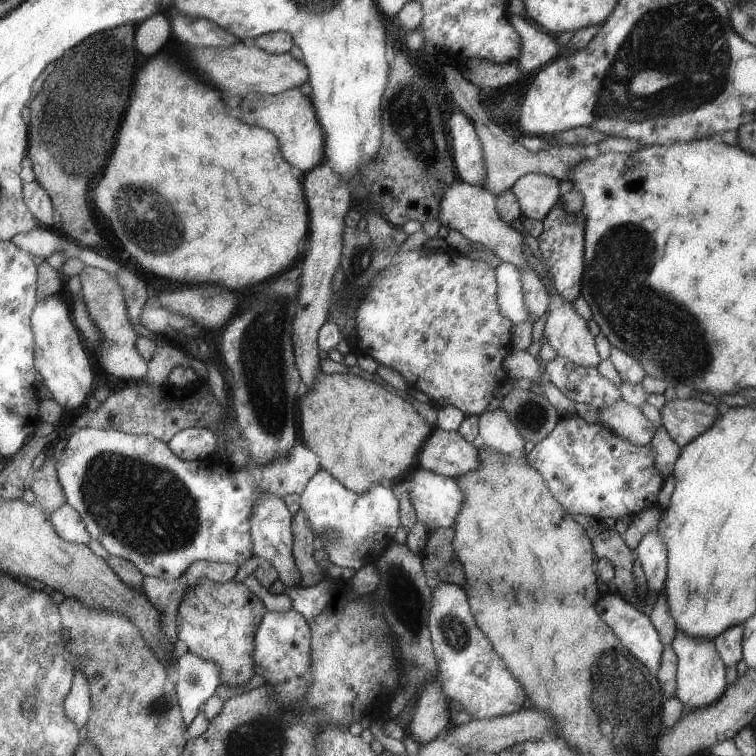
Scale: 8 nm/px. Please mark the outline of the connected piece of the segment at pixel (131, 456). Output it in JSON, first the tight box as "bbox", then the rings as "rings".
{"bbox":[55,427,321,581],"rings":[[[90,427],[76,430],[68,438],[68,443],[62,453],[56,455],[55,459],[57,477],[64,491],[66,503],[80,513],[91,538],[97,540],[108,551],[109,555],[123,558],[135,564],[136,568],[144,574],[144,577],[156,577],[166,581],[181,577],[194,563],[200,560],[212,563],[236,564],[240,568],[248,565],[255,556],[255,545],[250,536],[250,519],[258,504],[258,496],[262,496],[262,492],[270,492],[278,498],[284,498],[290,494],[301,495],[305,488],[309,486],[310,479],[321,470],[320,457],[302,441],[294,444],[290,452],[286,452],[286,455],[280,456],[274,462],[267,464],[252,462],[244,468],[235,468],[229,462],[220,461],[217,458],[186,461],[184,458],[179,457],[165,441],[158,440],[157,437],[152,435],[134,435],[133,433]]]}

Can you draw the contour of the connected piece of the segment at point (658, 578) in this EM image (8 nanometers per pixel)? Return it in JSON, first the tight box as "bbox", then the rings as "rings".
{"bbox":[636,530,668,594],"rings":[[[658,530],[646,532],[636,547],[636,558],[646,577],[648,589],[659,594],[667,577],[668,548]]]}

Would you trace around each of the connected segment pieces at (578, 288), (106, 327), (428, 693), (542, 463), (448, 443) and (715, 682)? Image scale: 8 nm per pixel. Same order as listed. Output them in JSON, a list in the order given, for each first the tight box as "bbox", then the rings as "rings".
[{"bbox":[537,202,585,303],"rings":[[[556,202],[543,220],[543,232],[537,238],[542,258],[550,270],[555,290],[572,303],[581,295],[585,272],[585,223],[583,213],[570,214],[564,204]]]},{"bbox":[79,265,148,384],"rings":[[[88,265],[80,272],[79,276],[82,284],[80,296],[86,303],[91,329],[98,330],[100,338],[102,338],[102,348],[100,348],[102,370],[128,384],[144,382],[148,372],[148,361],[140,355],[138,348],[136,348],[136,340],[139,335],[130,322],[123,288],[109,272]]]},{"bbox":[407,677,451,744],"rings":[[[437,677],[426,682],[407,729],[419,744],[433,741],[451,726],[451,701]]]},{"bbox":[526,413,664,521],"rings":[[[577,413],[562,417],[554,430],[526,456],[545,478],[553,496],[575,518],[584,515],[598,521],[604,518],[617,521],[646,508],[660,508],[658,492],[664,480],[652,464],[652,445],[636,445],[600,422],[586,422]]]},{"bbox":[420,429,480,479],"rings":[[[438,429],[420,452],[420,468],[454,479],[480,466],[478,449],[458,431]]]},{"bbox":[671,628,728,710],"rings":[[[676,628],[671,647],[677,656],[675,696],[682,702],[685,710],[700,710],[717,703],[725,695],[728,680],[726,680],[726,664],[717,650],[716,641],[700,640],[698,636],[690,636],[688,632],[680,632]]]}]

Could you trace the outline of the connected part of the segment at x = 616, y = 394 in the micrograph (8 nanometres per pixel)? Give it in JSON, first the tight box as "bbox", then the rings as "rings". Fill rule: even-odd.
{"bbox":[544,356,622,408],"rings":[[[564,356],[544,364],[551,383],[575,403],[606,408],[622,400],[620,386],[614,386],[598,372],[598,366],[578,366]]]}

